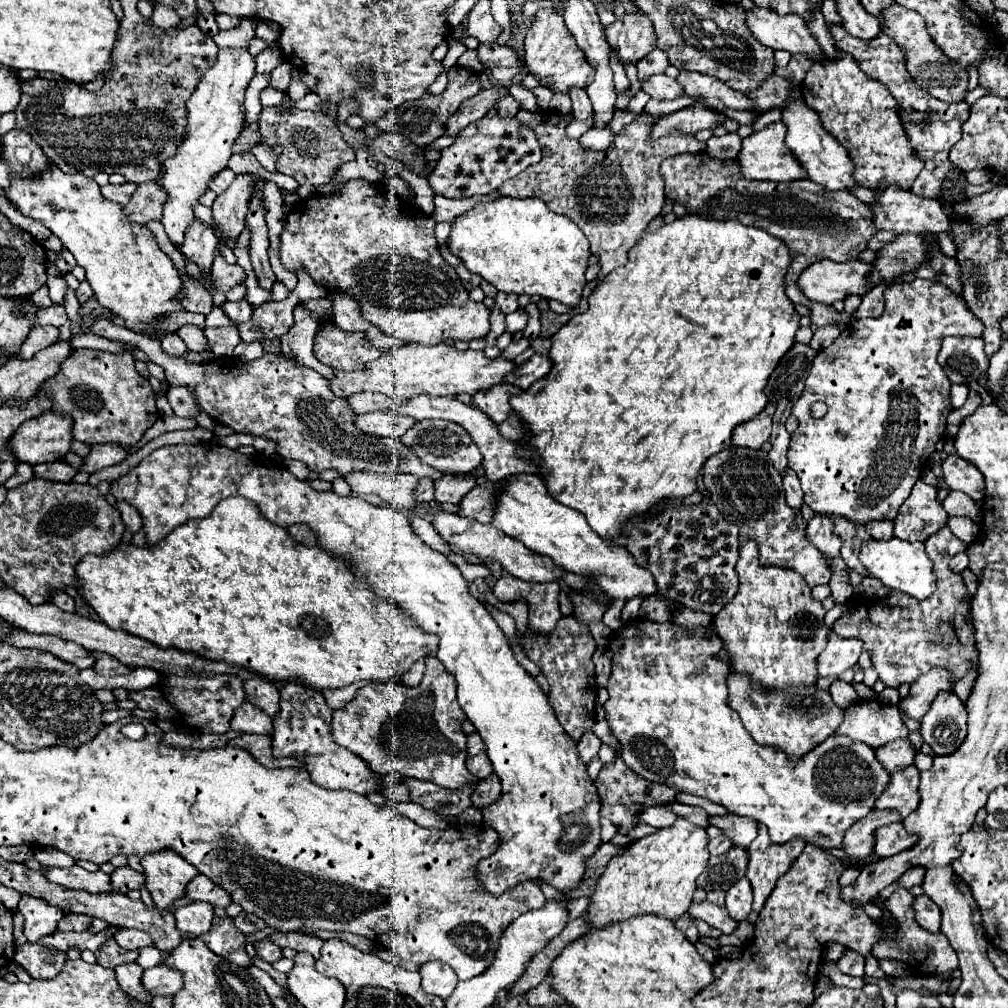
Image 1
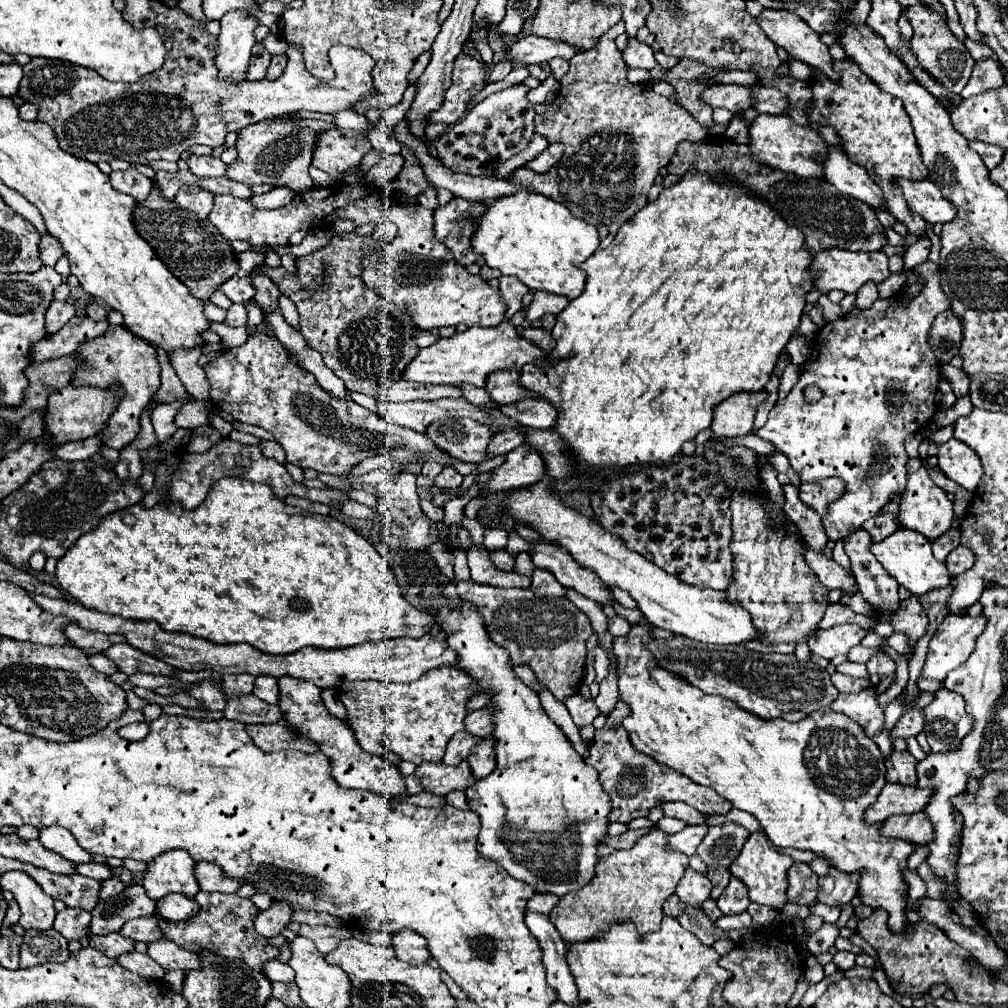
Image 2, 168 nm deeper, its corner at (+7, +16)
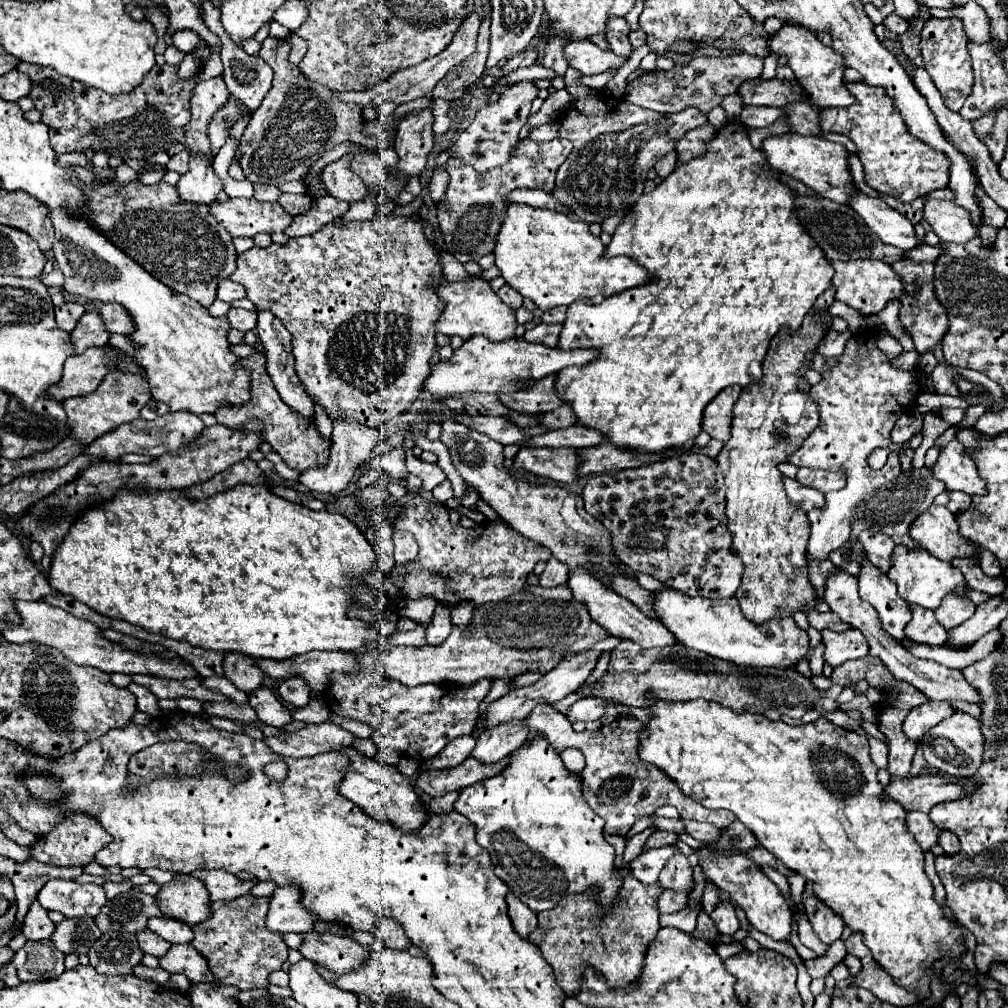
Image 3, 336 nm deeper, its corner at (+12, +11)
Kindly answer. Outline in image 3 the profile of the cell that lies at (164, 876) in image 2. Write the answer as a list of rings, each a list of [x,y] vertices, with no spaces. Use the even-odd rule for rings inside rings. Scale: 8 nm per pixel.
[[[176,875],[174,881],[162,885],[156,897],[160,897],[160,909],[166,917],[184,921],[190,927],[212,915],[208,889],[190,875]]]

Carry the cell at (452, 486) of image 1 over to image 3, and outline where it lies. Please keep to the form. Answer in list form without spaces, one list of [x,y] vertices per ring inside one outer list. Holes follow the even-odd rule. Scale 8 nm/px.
[[[450,481],[440,483],[440,485],[438,485],[438,487],[432,491],[432,495],[434,495],[434,499],[436,499],[438,503],[446,503],[448,499],[452,499],[452,497],[454,497],[454,491],[452,491]]]

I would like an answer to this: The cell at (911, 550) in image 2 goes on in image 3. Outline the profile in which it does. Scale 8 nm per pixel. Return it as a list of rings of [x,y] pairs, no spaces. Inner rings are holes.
[[[896,545],[896,553],[892,555],[892,569],[888,571],[888,577],[898,585],[900,597],[904,597],[912,605],[920,605],[920,607],[926,607],[926,609],[940,607],[942,599],[950,593],[954,593],[958,597],[966,597],[976,605],[990,599],[990,595],[970,589],[966,585],[966,579],[964,579],[960,569],[932,557],[926,549],[920,549],[916,553],[904,553],[904,549],[900,549],[900,545]]]

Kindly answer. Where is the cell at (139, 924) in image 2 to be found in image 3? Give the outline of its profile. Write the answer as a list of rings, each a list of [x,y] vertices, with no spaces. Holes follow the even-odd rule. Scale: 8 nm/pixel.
[[[144,929],[144,931],[140,931],[140,933],[136,933],[136,937],[138,937],[138,945],[140,945],[140,949],[144,951],[144,953],[150,953],[150,955],[154,955],[154,957],[164,957],[166,955],[166,951],[172,947],[168,941],[164,941],[162,937],[156,937],[156,933],[152,933],[150,929]]]

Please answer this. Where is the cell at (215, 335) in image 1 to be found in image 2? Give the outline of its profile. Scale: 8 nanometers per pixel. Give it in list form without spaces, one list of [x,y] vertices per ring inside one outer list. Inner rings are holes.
[[[231,304],[231,308],[227,310],[225,324],[227,326],[245,326],[245,322],[247,322],[245,304]]]

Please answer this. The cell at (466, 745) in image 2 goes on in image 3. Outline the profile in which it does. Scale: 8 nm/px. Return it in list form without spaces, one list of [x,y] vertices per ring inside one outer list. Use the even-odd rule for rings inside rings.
[[[472,735],[458,737],[456,741],[450,741],[436,757],[432,757],[430,761],[424,761],[418,771],[424,771],[424,769],[450,769],[454,765],[460,765],[464,759],[468,759],[472,755],[474,745],[476,745],[476,739]]]

